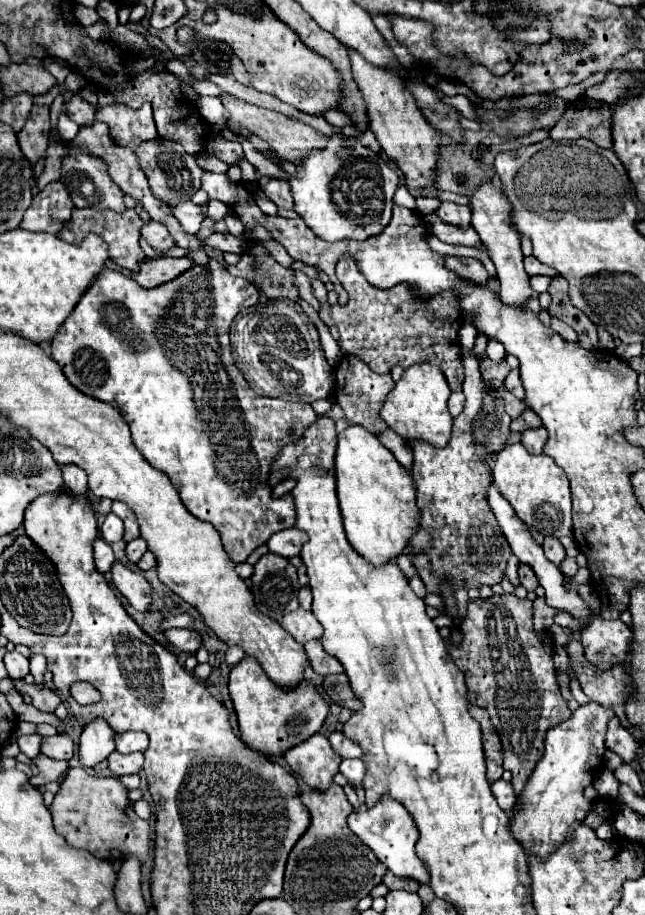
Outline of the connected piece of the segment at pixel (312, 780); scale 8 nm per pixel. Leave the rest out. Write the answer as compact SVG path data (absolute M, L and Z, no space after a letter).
M314 734L302 744L284 752L288 766L312 788L326 790L332 784L332 776L338 772L342 758L336 754L324 734Z

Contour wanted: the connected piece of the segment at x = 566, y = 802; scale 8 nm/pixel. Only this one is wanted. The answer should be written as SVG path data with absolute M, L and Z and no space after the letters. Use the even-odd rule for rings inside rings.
M588 702L578 706L572 716L546 734L546 752L532 772L528 786L522 794L520 812L512 814L512 834L516 840L546 858L556 846L564 842L580 826L580 820L588 814L590 802L584 798L584 788L594 782L594 778L604 770L604 732L606 724L612 718L612 710L600 706L598 702Z

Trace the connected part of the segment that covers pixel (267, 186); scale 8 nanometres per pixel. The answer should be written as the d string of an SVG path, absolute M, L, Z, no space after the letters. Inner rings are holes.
M260 176L258 186L262 192L280 208L294 208L294 198L290 192L290 186L282 178L270 178L270 176Z

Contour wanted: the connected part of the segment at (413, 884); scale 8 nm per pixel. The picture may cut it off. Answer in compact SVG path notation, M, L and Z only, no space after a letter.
M392 872L384 874L382 884L386 884L388 890L410 890L410 892L418 890L418 882L416 880L412 880L412 878L398 878Z

